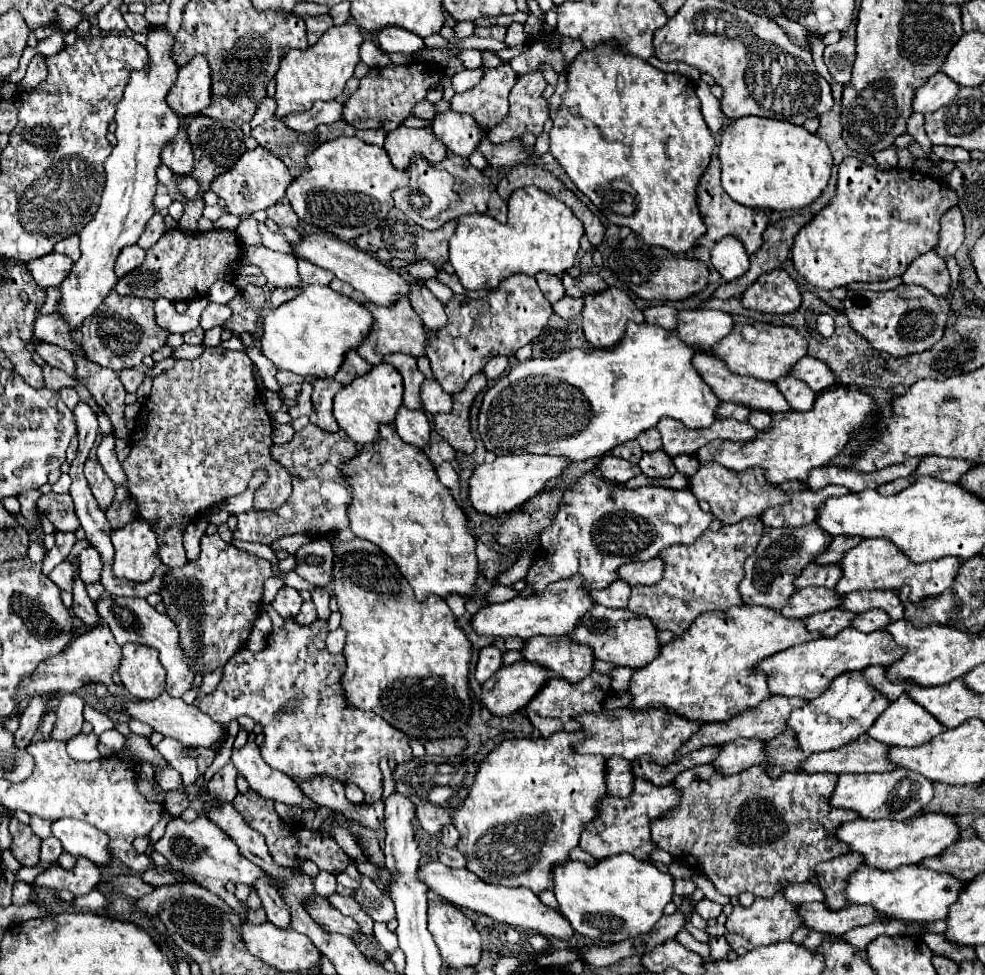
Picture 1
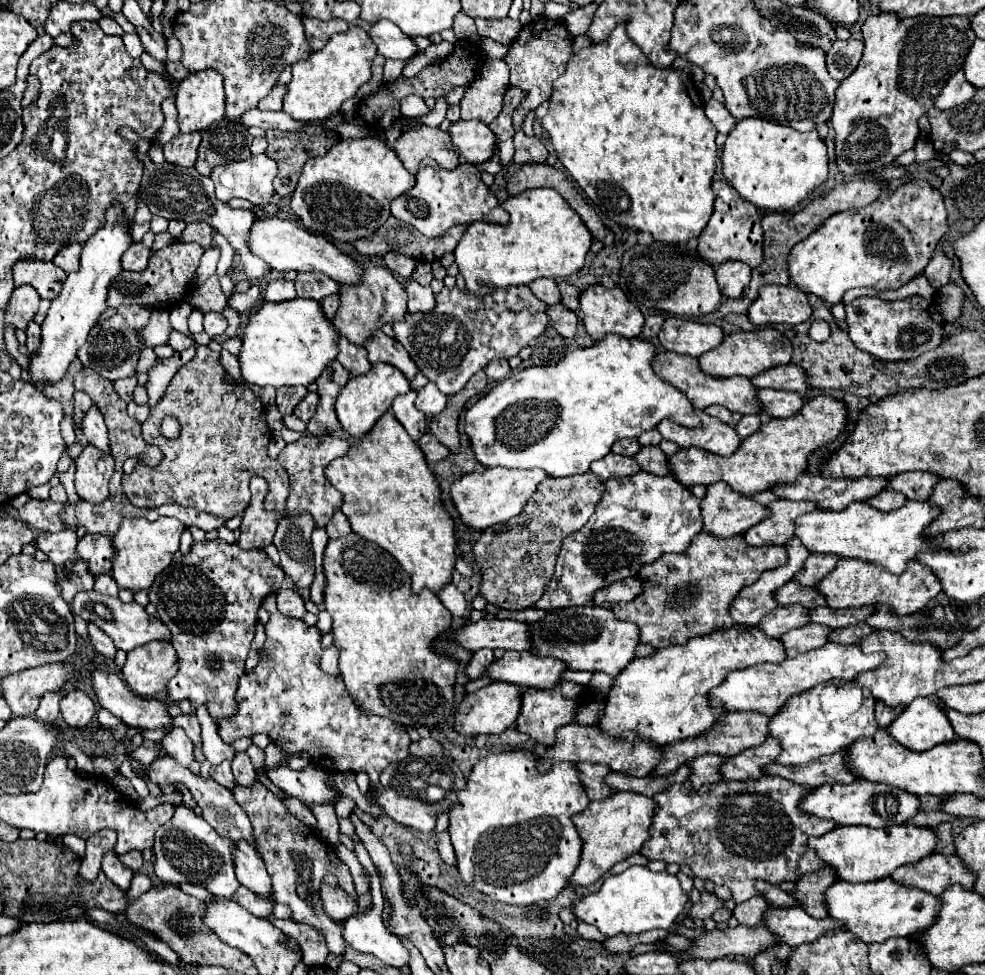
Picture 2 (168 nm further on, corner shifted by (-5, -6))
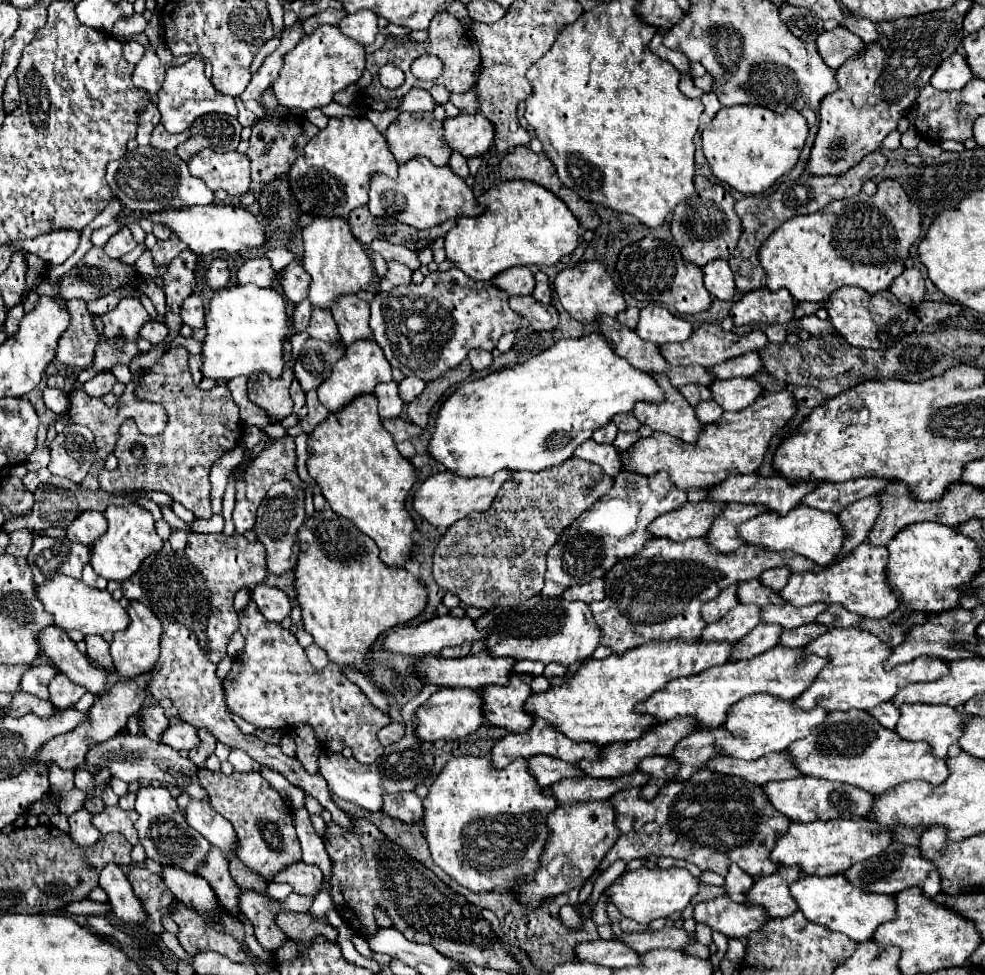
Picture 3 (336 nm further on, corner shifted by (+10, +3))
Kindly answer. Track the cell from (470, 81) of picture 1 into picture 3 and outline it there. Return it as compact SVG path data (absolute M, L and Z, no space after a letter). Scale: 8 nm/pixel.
M411 89L407 95L405 95L405 99L403 99L403 103L401 103L401 107L399 107L401 111L425 111L425 113L433 113L433 109L435 109L435 99L429 95L429 91L425 91L425 89Z

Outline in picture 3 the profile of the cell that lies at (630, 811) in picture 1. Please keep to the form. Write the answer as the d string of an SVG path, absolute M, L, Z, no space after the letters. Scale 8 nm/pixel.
M589 801L589 803L565 803L549 813L551 837L541 857L541 871L535 875L529 887L517 887L521 903L527 907L539 907L547 897L567 893L573 887L581 887L593 871L603 861L605 853L619 839L615 825L615 811L609 801Z

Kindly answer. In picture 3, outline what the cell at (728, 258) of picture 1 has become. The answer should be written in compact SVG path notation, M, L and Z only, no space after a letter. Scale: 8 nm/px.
M713 259L703 267L705 289L717 299L731 299L735 295L733 273L725 259Z

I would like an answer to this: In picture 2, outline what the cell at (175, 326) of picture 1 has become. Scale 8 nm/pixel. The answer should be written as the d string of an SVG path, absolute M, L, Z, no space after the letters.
M154 308L148 324L138 332L142 348L156 348L160 344L168 342L168 334L172 332L172 326L168 322L168 310L166 308Z

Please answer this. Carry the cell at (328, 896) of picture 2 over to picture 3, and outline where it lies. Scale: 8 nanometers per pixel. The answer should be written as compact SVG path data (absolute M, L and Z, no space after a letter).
M297 863L295 867L289 867L289 871L281 871L277 875L275 883L289 883L295 893L299 895L317 895L321 889L323 873L315 865Z

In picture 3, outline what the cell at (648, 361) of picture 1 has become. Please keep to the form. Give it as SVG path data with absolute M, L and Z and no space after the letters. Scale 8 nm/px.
M591 333L579 339L561 339L525 363L511 365L455 389L439 409L429 453L443 463L447 471L463 477L493 475L501 469L543 471L573 457L573 451L583 441L591 439L597 429L611 423L615 415L631 413L639 401L659 403L661 399L665 399L665 395L657 381L611 351L601 333Z

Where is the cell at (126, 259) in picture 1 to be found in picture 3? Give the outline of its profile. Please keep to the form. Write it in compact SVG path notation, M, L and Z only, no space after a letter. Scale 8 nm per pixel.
M121 227L121 231L119 231L119 233L115 233L115 235L107 241L107 245L105 245L103 249L105 249L105 253L107 253L109 257L119 259L119 257L127 255L129 251L133 251L133 247L135 247L135 245L137 245L137 243L135 243L135 239L133 239L131 231L129 231L127 227Z

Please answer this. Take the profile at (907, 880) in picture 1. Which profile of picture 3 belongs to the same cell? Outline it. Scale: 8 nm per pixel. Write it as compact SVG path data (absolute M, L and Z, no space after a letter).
M807 875L805 879L801 877L799 881L795 881L791 885L791 893L799 905L799 911L803 911L803 915L817 923L817 925L825 925L831 931L839 931L845 933L847 937L851 937L853 941L861 943L873 937L875 929L885 923L895 919L897 915L897 907L895 907L895 895L887 895L887 893L869 893L861 887L855 887L847 877L837 875L837 877L815 877L815 875Z

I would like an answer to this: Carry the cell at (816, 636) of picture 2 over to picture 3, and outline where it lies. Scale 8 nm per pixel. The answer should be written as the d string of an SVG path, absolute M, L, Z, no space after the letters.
M759 623L745 639L741 639L733 651L733 659L749 659L769 651L771 647L779 645L783 635L783 627L777 623Z

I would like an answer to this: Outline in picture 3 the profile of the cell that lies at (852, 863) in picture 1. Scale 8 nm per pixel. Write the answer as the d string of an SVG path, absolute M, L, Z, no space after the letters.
M779 867L777 873L761 877L753 883L747 903L763 905L771 917L787 917L797 911L797 903L789 891L789 885L801 877L801 867Z

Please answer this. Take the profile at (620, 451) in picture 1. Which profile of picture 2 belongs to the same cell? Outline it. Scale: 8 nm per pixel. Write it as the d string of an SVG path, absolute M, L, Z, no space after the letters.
M624 438L624 440L618 440L618 442L612 446L612 452L614 452L614 454L622 454L622 456L634 456L640 448L642 448L642 446L640 446L638 440L628 440L628 438Z

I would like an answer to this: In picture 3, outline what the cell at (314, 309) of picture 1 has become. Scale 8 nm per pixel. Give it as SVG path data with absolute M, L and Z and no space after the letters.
M253 285L225 287L217 291L205 315L207 337L203 341L203 375L211 379L233 379L237 375L265 373L279 379L283 373L283 345L297 329L287 315L287 303L275 289L261 289Z

